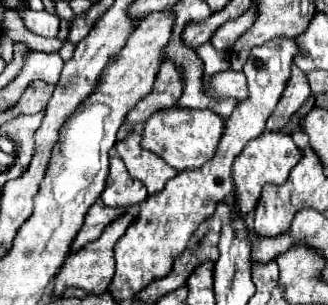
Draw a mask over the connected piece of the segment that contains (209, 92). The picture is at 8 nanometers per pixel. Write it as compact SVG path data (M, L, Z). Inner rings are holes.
M222 71L222 73L214 73L210 77L210 87L208 89L202 89L206 97L212 97L212 99L228 99L228 97L234 97L234 99L246 99L248 91L246 91L246 77L238 71Z

